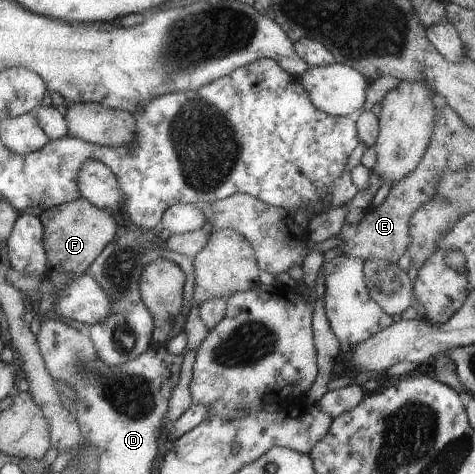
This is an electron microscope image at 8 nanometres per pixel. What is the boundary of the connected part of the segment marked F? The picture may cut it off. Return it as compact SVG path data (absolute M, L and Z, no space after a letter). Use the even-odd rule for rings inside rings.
M82 197L44 210L40 219L45 227L43 242L50 271L84 273L91 261L103 251L103 247L114 239L116 233L114 217Z

